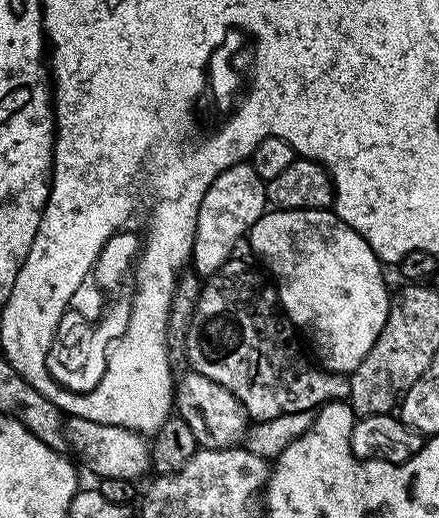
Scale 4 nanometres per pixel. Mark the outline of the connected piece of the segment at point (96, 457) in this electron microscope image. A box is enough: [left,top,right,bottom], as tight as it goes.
[64,416,152,482]

